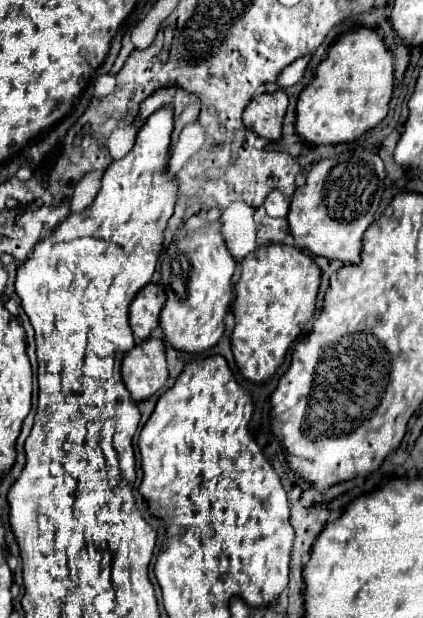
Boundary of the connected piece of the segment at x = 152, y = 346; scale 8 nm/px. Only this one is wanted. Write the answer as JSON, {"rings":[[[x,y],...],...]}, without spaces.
{"rings":[[[148,337],[124,353],[122,381],[136,401],[148,399],[166,385],[168,367],[164,341]]]}

